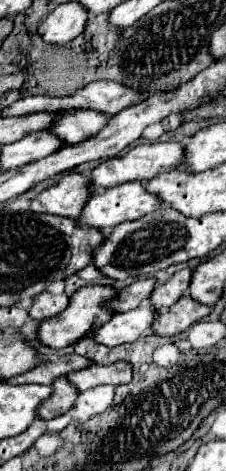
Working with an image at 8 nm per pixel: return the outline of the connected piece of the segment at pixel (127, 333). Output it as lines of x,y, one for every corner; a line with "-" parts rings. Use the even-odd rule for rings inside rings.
146,300
134,310
114,314
110,322
106,322
96,330
94,338
100,344
106,344
110,348
118,344
134,342
152,330
152,320
156,320
156,316
158,316
158,310
152,308
150,302

